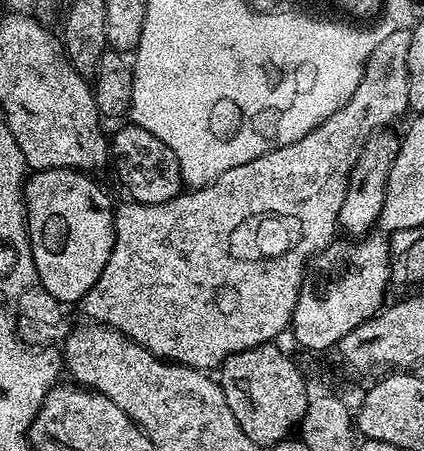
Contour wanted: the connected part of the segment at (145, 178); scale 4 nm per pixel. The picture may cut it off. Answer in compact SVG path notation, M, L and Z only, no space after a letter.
M132 123L112 134L111 165L117 168L117 177L125 184L128 196L144 205L167 203L172 197L177 197L183 191L179 159L175 159L175 151L167 147L151 131L143 131L143 127Z

